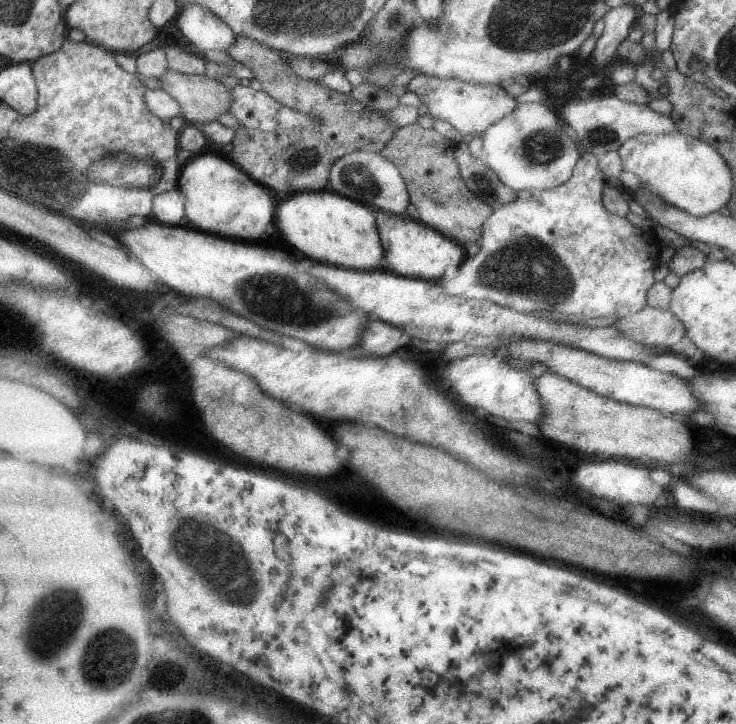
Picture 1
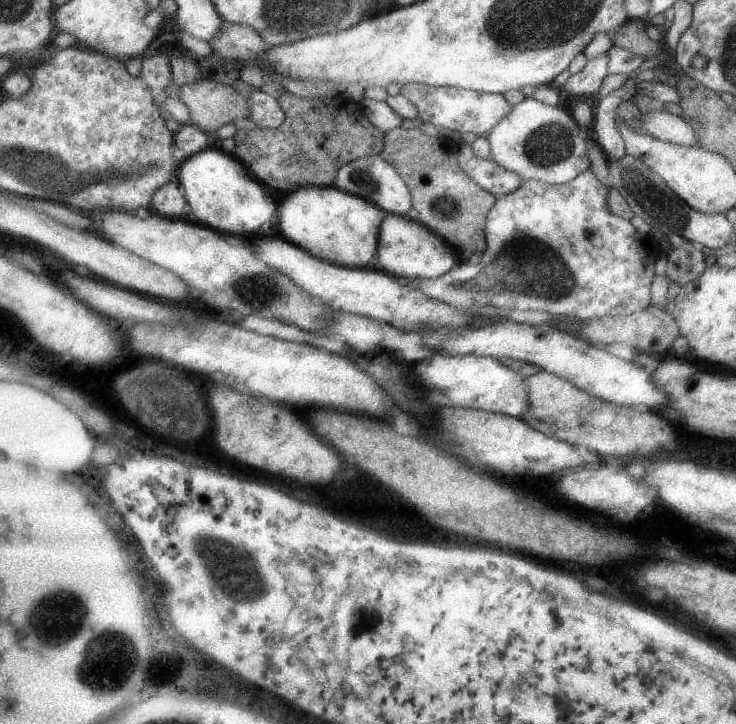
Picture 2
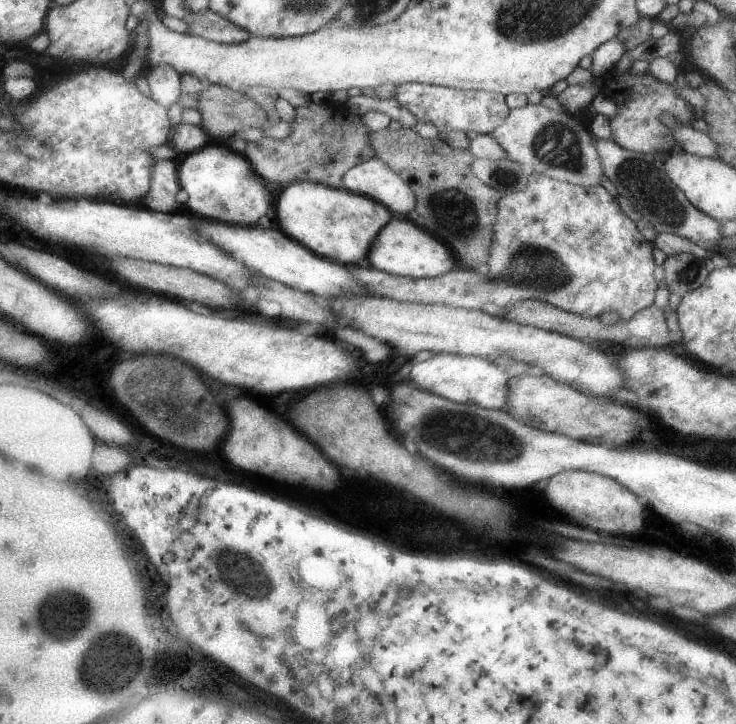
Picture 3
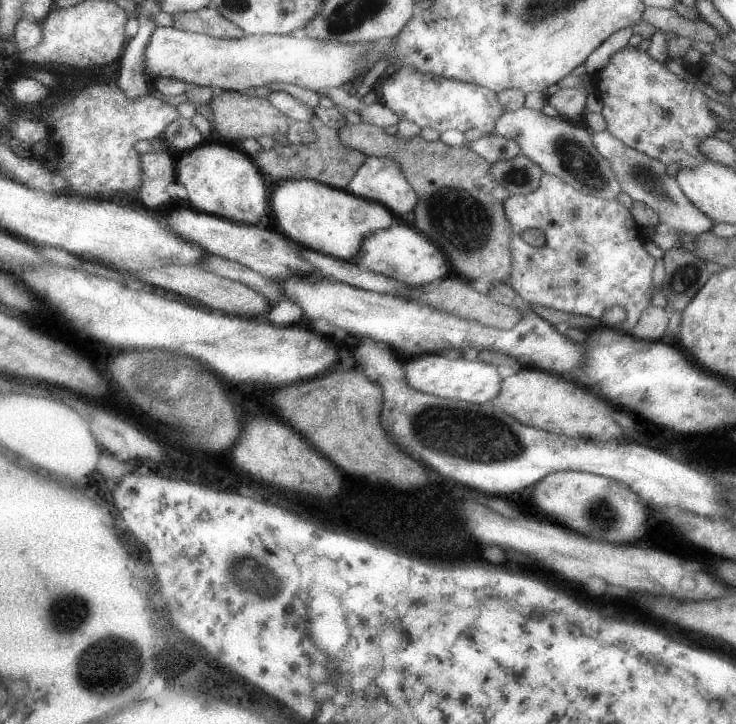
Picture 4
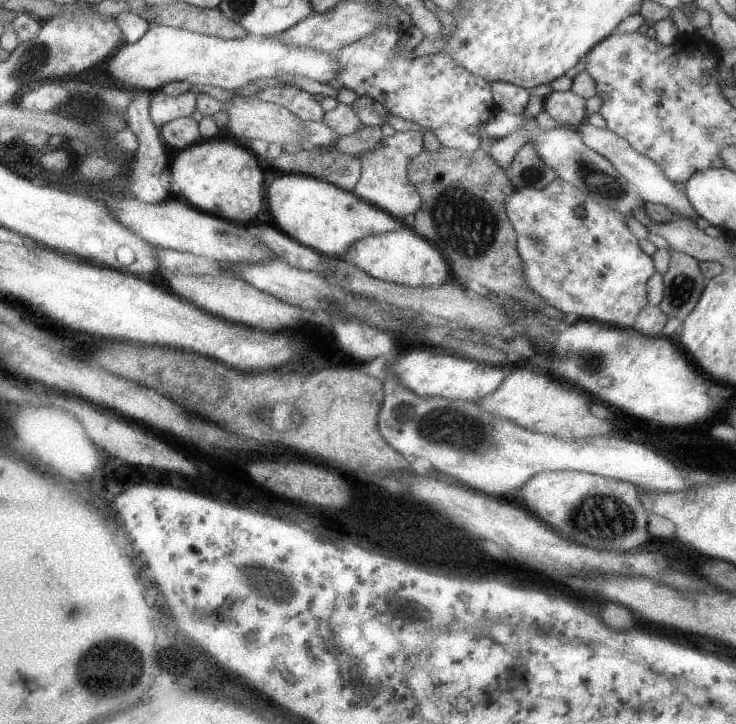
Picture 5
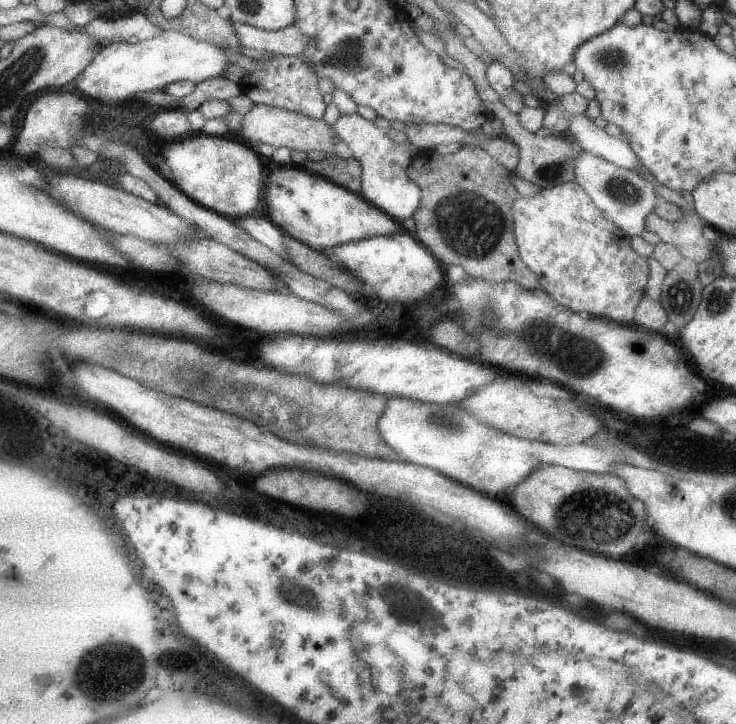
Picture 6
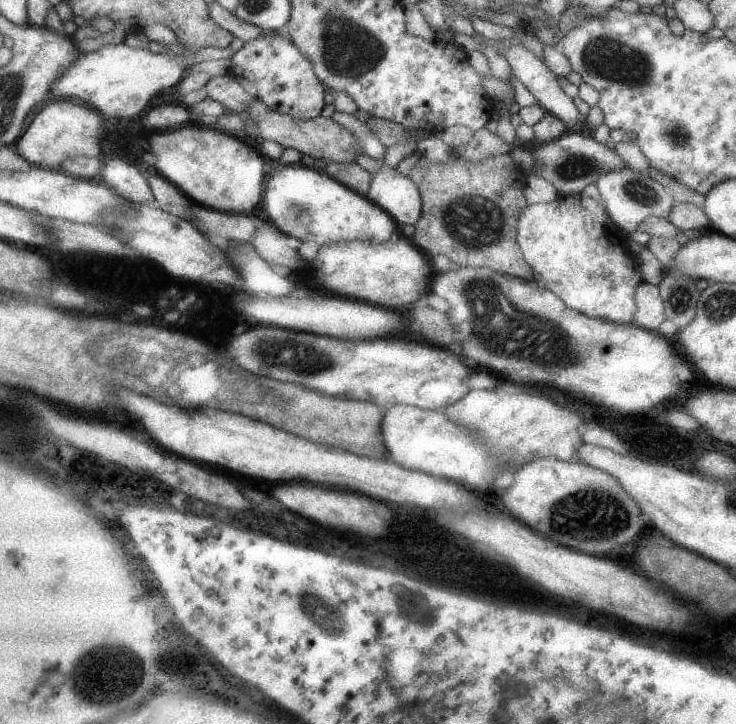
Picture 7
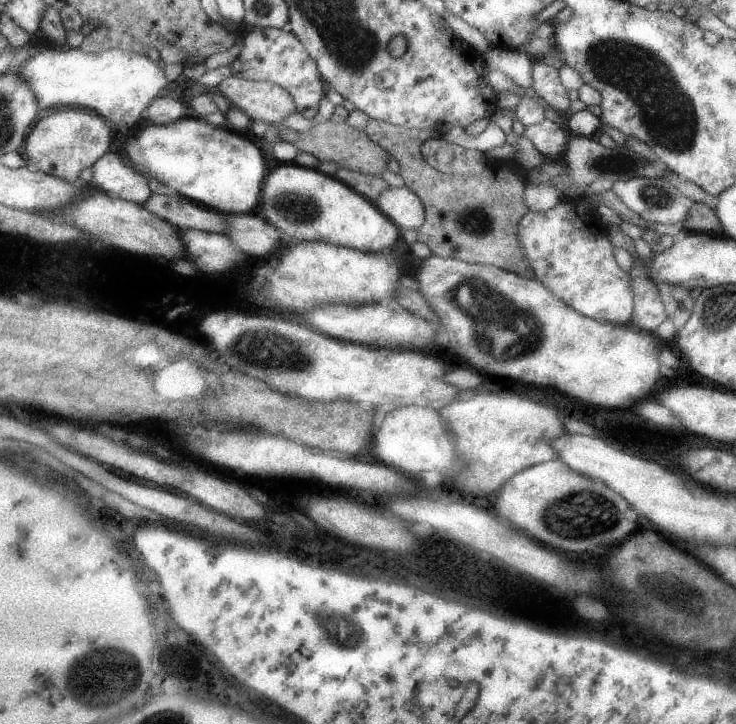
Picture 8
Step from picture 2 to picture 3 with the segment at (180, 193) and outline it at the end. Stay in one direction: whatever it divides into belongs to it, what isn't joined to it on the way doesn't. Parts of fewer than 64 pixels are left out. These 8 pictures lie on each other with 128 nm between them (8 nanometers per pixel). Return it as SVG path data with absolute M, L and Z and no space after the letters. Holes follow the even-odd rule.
M171 158L155 160L151 190L144 198L144 202L150 209L162 213L183 211L177 204L177 194L182 189L178 170L179 166Z

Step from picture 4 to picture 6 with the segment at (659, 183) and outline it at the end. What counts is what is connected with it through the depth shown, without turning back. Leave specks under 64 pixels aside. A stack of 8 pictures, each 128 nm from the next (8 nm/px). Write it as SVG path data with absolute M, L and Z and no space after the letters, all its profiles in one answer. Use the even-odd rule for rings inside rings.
M575 114L569 118L566 134L578 142L578 146L605 160L615 164L618 168L625 168L629 172L643 172L643 165L639 158L631 152L631 147L625 140L616 137L611 129L604 130L591 122L584 114Z

